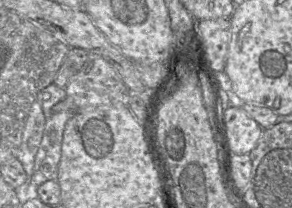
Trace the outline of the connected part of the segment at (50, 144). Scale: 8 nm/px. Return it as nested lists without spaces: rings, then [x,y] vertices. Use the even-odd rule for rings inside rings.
[[[53,83],[37,94],[37,102],[40,103],[43,109],[46,124],[44,135],[34,160],[31,182],[35,186],[40,186],[50,180],[57,181],[64,129],[66,123],[77,113],[65,111],[53,113],[52,108],[65,98],[65,90]],[[44,92],[51,94],[48,100],[42,99]]]

